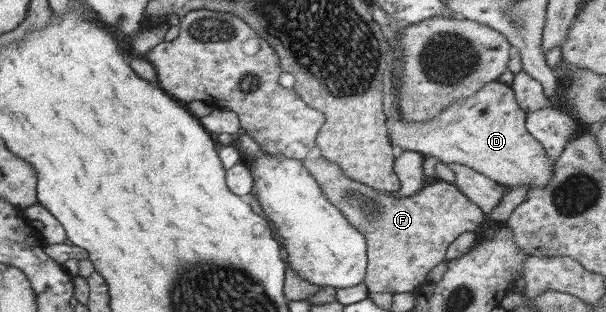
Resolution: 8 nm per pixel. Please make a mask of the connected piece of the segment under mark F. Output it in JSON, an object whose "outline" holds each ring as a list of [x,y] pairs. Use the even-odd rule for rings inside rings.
{"outline":[[[324,156],[303,160],[319,180],[331,202],[348,216],[351,224],[368,240],[368,273],[370,293],[411,293],[429,283],[427,276],[435,266],[446,261],[451,247],[463,234],[477,232],[489,220],[484,210],[456,184],[439,181],[427,185],[415,196],[397,197],[395,192],[379,191],[359,180],[353,180],[337,164]]]}

